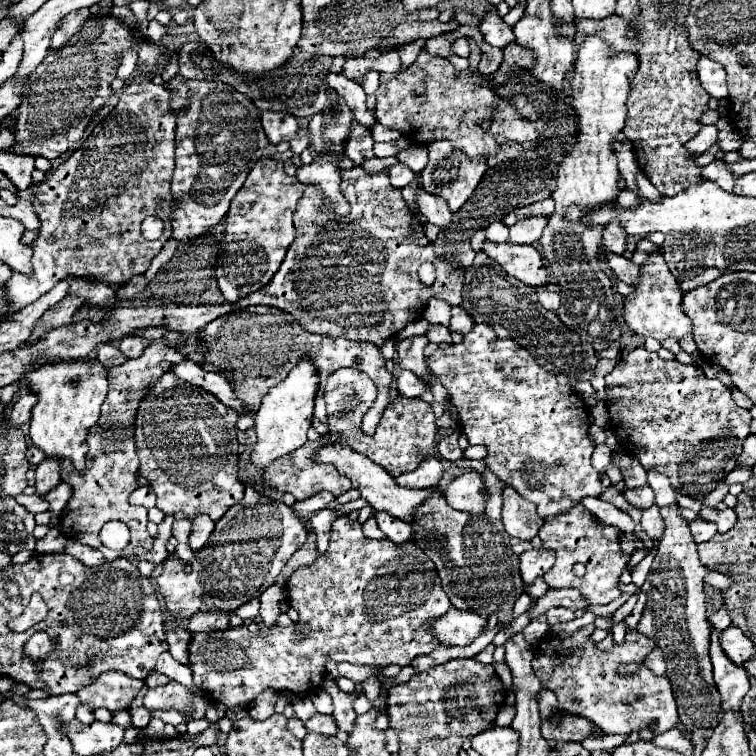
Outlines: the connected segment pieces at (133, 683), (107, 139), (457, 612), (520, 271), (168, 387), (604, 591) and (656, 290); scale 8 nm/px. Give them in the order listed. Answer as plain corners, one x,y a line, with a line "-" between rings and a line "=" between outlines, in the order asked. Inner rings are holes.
107,671
87,687
81,687
75,695
83,705
87,705
91,711
105,707
111,713
127,711
133,699
137,697
139,689
143,687
143,681
127,677
119,671
=
147,83
145,89
137,89
137,103
117,103
117,107
101,121
93,133
85,139
85,143
75,149
61,165
53,167
45,173
41,183
33,183
29,189
33,191
33,209
41,221
39,237
31,243
33,249
33,275
23,275
19,271
11,273
11,281
3,287
7,295
7,305
11,313
27,307
47,291
51,291
61,279
71,275
95,275
105,283
127,283
133,275
145,273
151,259
161,251
165,241
171,237
171,221
169,215
173,211
171,197
171,175
175,169
173,149
175,149
175,111
171,111
171,91
163,85
-
161,197
165,201
163,207
155,205
155,199
-
149,215
157,215
165,223
165,231
161,239
147,241
141,235
141,221
=
451,607
447,615
439,617
433,623
433,633
445,647
469,645
481,633
485,623
487,623
485,617
479,617
471,611
=
483,241
481,251
495,259
503,271
525,285
539,287
549,283
545,263
541,253
531,245
513,245
513,243
487,243
=
163,373
157,385
149,387
147,395
139,403
133,429
137,455
141,459
139,471
155,491
157,507
163,513
173,515
181,511
187,519
209,515
213,521
219,521
229,507
237,505
243,499
245,487
237,475
237,419
239,413
219,403
215,395
177,379
173,373
=
575,505
567,513
545,519
545,525
541,527
539,537
543,541
543,547
547,547
555,553
555,565
543,575
543,579
549,587
553,587
553,589
573,587
583,595
583,599
589,605
607,605
621,595
621,591
617,587
619,575
625,569
629,557
625,557
621,553
617,541
609,543
603,539
601,527
603,527
603,523
599,523
599,519
595,515
591,515
583,505
-
575,563
583,563
587,567
587,573
583,577
577,577
573,573
=
651,253
647,263
641,265
641,283
635,287
635,293
623,299
623,317
631,331
641,337
653,337
657,341
665,341
669,337
683,339
691,333
691,319
685,317
681,307
681,289
679,281
671,275
667,263
661,253

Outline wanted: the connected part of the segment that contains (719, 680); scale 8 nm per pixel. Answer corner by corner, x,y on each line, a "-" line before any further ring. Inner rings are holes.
711,637
709,655
713,661
713,679
723,701
723,709
739,709
741,699
749,689
747,671
723,655
723,649
719,649
719,637

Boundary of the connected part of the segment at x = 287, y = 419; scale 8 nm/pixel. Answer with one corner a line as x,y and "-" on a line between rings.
303,359
283,383
273,387
265,397
255,413
255,433
257,441
253,443
251,449
251,463
257,469
267,469
275,459
293,453
307,441
307,429
311,427
311,417
313,417
313,399
317,393
319,377
315,367
309,363
309,359

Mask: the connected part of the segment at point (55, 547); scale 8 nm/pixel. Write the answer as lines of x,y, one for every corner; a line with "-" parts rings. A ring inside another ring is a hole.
53,527
43,539
37,541
35,551
37,551
37,553
63,553
67,541
69,541
69,539
63,537
57,527

